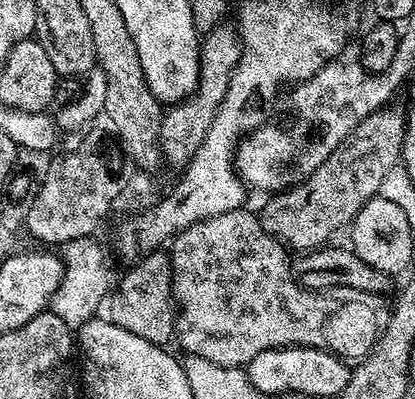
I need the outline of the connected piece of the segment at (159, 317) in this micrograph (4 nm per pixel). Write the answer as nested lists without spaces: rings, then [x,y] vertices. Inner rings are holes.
[[[152,251],[147,256],[140,257],[130,268],[117,281],[110,294],[109,320],[117,323],[117,327],[125,327],[125,331],[133,331],[133,335],[141,335],[141,339],[149,343],[166,346],[167,340],[175,333],[175,325],[177,326],[177,306],[175,297],[171,294],[170,256],[163,251]]]

